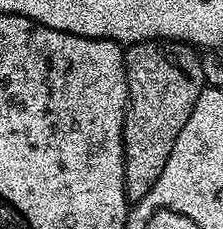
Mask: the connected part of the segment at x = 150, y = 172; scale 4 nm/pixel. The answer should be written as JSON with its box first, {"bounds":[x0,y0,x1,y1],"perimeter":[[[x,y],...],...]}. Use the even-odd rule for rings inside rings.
{"bounds":[122,40,206,203],"perimeter":[[[169,40],[135,42],[127,45],[124,53],[130,100],[126,107],[126,119],[122,129],[122,147],[124,148],[126,196],[131,203],[136,203],[148,193],[152,184],[156,184],[160,172],[164,172],[164,164],[168,164],[168,156],[172,153],[172,144],[176,144],[184,124],[188,124],[188,116],[192,116],[192,108],[196,108],[196,100],[202,95],[206,81],[204,72],[201,71],[201,53],[187,43]]]}

